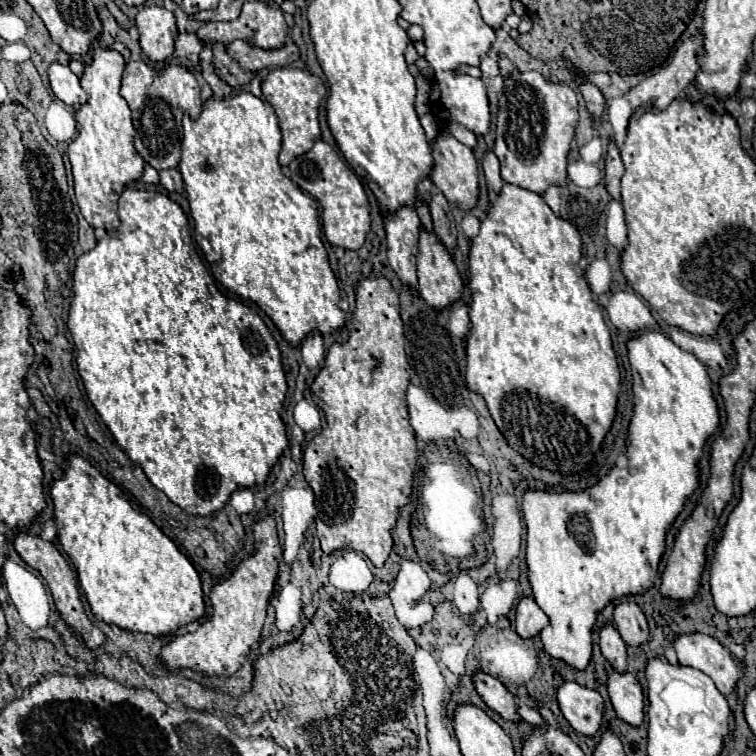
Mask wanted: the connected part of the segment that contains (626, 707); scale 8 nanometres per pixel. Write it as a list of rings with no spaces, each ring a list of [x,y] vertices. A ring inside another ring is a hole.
[[[610,668],[608,672],[608,694],[616,714],[632,724],[640,726],[644,720],[644,696],[640,682],[630,672],[618,672]]]

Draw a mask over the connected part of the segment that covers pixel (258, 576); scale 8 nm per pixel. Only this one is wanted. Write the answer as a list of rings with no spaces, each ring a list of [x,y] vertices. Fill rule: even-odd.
[[[274,514],[254,522],[254,550],[248,558],[236,564],[234,572],[212,586],[210,602],[212,616],[200,624],[194,634],[174,636],[162,648],[162,660],[170,670],[192,668],[204,674],[234,674],[246,660],[250,646],[260,640],[260,632],[266,620],[266,610],[270,604],[270,592],[274,592],[274,580],[278,580],[282,568],[282,546],[276,530]]]

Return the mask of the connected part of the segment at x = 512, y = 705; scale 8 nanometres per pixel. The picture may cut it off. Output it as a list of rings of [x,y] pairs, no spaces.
[[[480,670],[472,676],[472,682],[476,686],[476,692],[486,702],[488,708],[498,712],[506,720],[514,720],[514,722],[520,720],[520,716],[516,714],[516,702],[512,698],[512,694],[502,686],[500,680],[496,680]]]

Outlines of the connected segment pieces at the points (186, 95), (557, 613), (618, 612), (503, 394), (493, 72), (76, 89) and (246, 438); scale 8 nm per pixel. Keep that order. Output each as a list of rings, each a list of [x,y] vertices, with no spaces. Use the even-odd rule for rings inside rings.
[[[138,58],[126,64],[120,94],[126,98],[132,110],[136,130],[134,148],[138,150],[138,154],[156,170],[176,168],[180,162],[178,132],[182,132],[182,114],[188,112],[190,116],[198,116],[198,110],[202,108],[200,86],[196,82],[196,76],[178,64],[154,68],[152,64],[146,64]]]
[[[644,332],[626,342],[628,360],[632,366],[632,396],[634,412],[626,436],[628,468],[612,468],[594,486],[580,492],[524,492],[526,520],[526,564],[534,600],[550,618],[550,624],[540,632],[544,650],[584,670],[592,656],[592,626],[596,614],[618,596],[638,594],[654,584],[656,568],[664,554],[664,538],[682,510],[686,498],[698,486],[698,460],[712,432],[718,428],[718,404],[712,398],[710,378],[702,362],[694,354],[678,348],[660,332]]]
[[[620,602],[614,608],[614,624],[622,640],[630,646],[644,644],[648,638],[648,622],[636,602]]]
[[[512,184],[502,186],[496,202],[492,202],[486,218],[482,220],[480,234],[470,240],[470,282],[468,282],[468,288],[472,294],[472,302],[470,302],[472,328],[466,336],[466,362],[468,362],[466,382],[468,382],[468,388],[484,396],[496,426],[500,428],[500,432],[504,434],[504,438],[516,452],[530,458],[534,464],[538,464],[542,468],[548,468],[552,472],[562,472],[562,474],[580,472],[586,466],[590,466],[590,462],[594,460],[594,454],[598,452],[598,448],[614,420],[616,400],[618,400],[618,390],[620,390],[618,362],[616,362],[616,354],[612,352],[610,332],[604,322],[602,308],[594,302],[592,292],[584,280],[584,270],[578,266],[580,258],[582,258],[582,240],[580,240],[578,230],[568,220],[562,220],[560,216],[556,216],[540,194],[512,186]]]
[[[484,56],[482,62],[480,62],[480,70],[482,70],[482,76],[484,78],[496,78],[500,72],[498,72],[498,64],[494,58],[490,56]]]
[[[50,64],[48,68],[50,88],[58,100],[62,100],[68,106],[80,106],[88,100],[88,94],[82,90],[80,80],[72,70],[64,64]]]
[[[126,188],[120,194],[118,200],[118,216],[120,216],[120,228],[106,232],[94,246],[94,250],[82,254],[76,260],[76,270],[72,276],[74,284],[74,298],[70,302],[68,310],[68,328],[72,334],[72,340],[78,350],[78,372],[84,380],[86,394],[94,408],[98,410],[100,418],[106,422],[108,430],[116,438],[116,442],[124,448],[124,452],[142,466],[148,480],[162,490],[174,504],[178,504],[188,514],[196,516],[208,516],[216,510],[220,510],[230,494],[238,488],[252,488],[256,484],[262,484],[272,470],[272,466],[278,462],[280,454],[288,446],[286,428],[280,418],[282,402],[286,398],[286,374],[282,368],[282,354],[280,348],[266,328],[264,320],[258,316],[258,312],[244,304],[238,298],[226,296],[222,290],[218,290],[218,284],[214,276],[210,276],[208,268],[204,266],[190,234],[188,216],[184,214],[182,206],[174,202],[166,192],[156,190],[140,190],[140,188]]]

